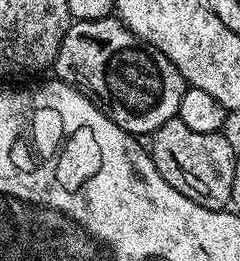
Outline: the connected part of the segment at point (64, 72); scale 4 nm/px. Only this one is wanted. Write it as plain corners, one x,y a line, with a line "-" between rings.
115,16
99,18
93,22
73,21
62,40
62,48
54,63
55,70
55,77
59,81
82,91
107,118
118,124
118,128
137,136
151,136
162,124
177,117
186,89
184,77
175,64
159,50
138,44
136,35
131,34

